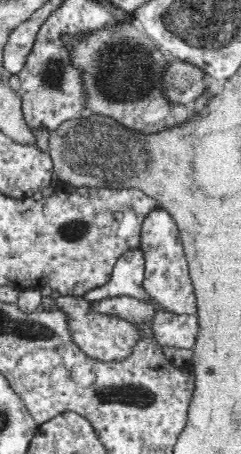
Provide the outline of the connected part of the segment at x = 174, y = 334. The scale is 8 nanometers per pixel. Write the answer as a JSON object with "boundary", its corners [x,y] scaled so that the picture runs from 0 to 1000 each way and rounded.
{"boundary":[[[639,670],[631,725],[639,744],[710,762],[797,769],[822,736],[822,700],[813,694],[743,692]]]}

